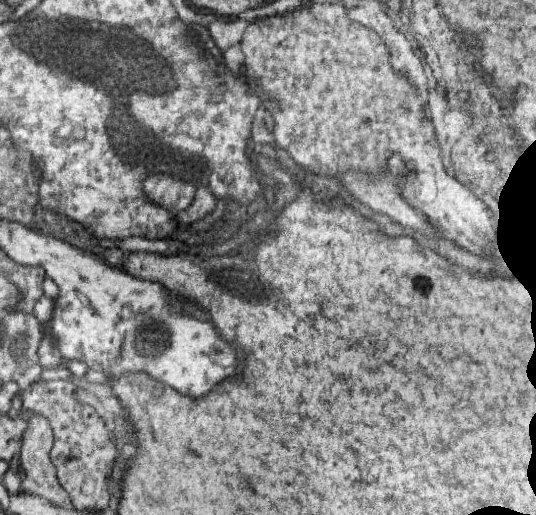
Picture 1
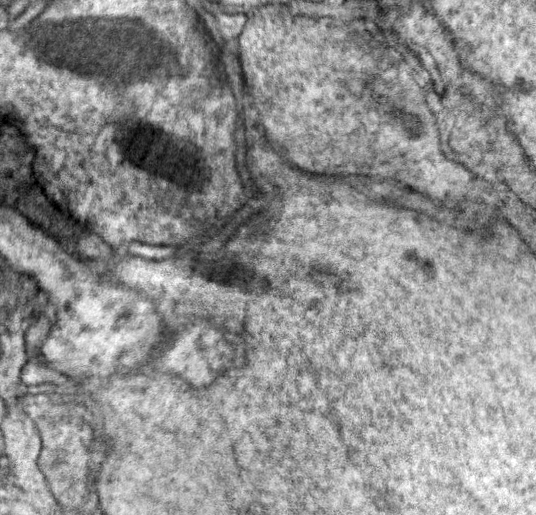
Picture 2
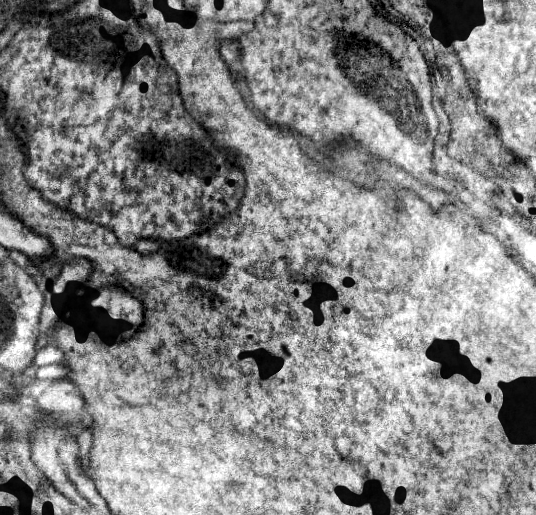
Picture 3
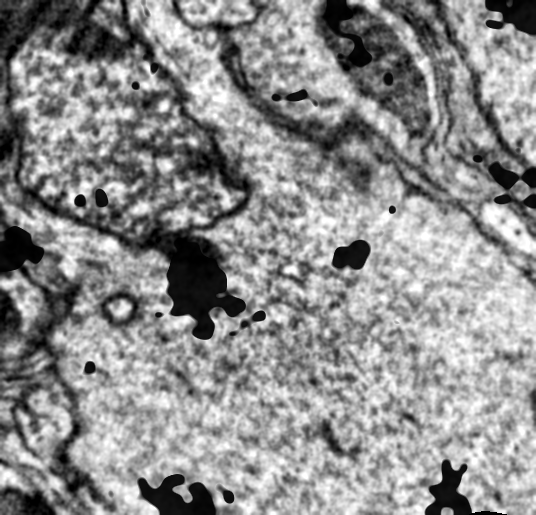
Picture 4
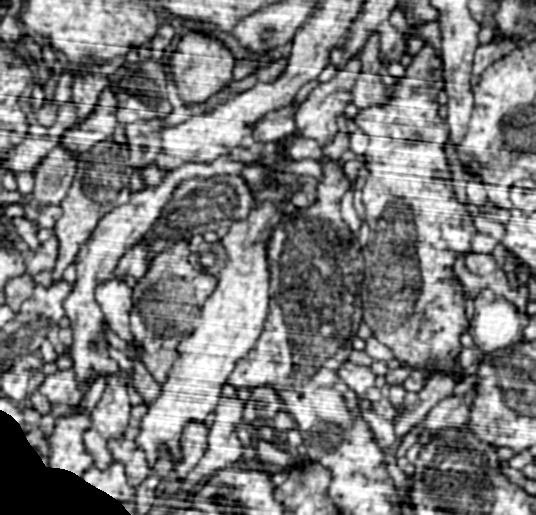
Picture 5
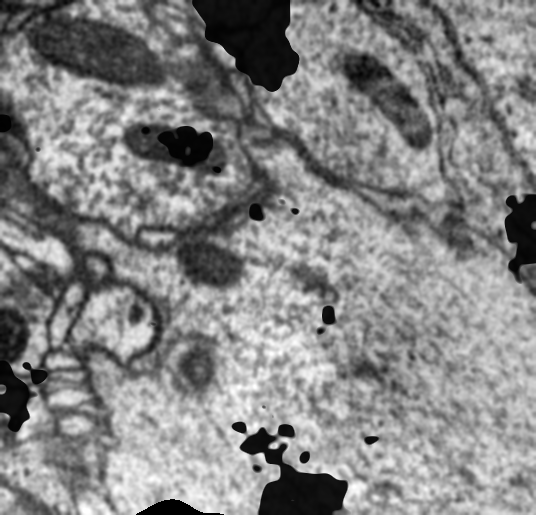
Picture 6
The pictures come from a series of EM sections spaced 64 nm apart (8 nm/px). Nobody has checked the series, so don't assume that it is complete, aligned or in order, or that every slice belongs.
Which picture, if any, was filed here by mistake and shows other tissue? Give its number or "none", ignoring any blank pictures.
5

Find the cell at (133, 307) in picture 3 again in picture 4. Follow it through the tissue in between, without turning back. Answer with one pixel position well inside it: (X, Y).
(121, 309)

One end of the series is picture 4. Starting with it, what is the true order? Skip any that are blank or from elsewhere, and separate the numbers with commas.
4, 3, 6, 2, 1

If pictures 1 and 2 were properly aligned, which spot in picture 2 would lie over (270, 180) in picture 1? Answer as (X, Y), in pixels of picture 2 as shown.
(263, 184)

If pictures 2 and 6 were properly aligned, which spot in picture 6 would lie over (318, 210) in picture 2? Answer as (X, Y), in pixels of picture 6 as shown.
(325, 220)

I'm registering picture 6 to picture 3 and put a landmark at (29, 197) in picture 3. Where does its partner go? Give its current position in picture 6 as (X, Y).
(33, 192)

